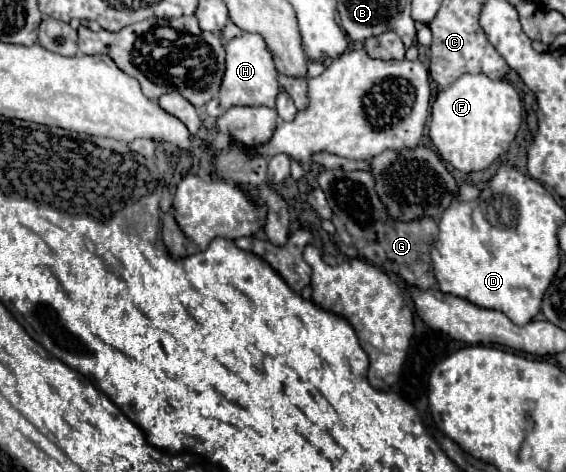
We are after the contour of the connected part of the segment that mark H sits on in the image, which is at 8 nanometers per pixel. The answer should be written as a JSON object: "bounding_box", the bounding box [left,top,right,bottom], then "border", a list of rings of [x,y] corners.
{"bounding_box":[219,32,281,110],"border":[[[245,32],[239,38],[233,38],[225,46],[227,60],[225,60],[225,76],[219,90],[221,108],[229,110],[231,106],[267,106],[275,108],[275,98],[281,90],[277,80],[277,68],[267,50],[267,44],[259,34]]]}

